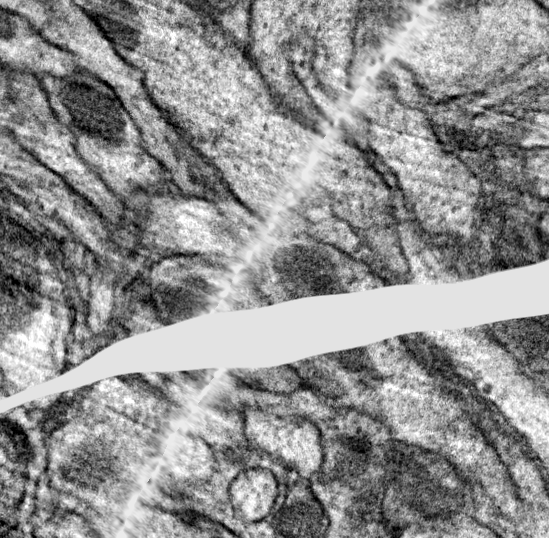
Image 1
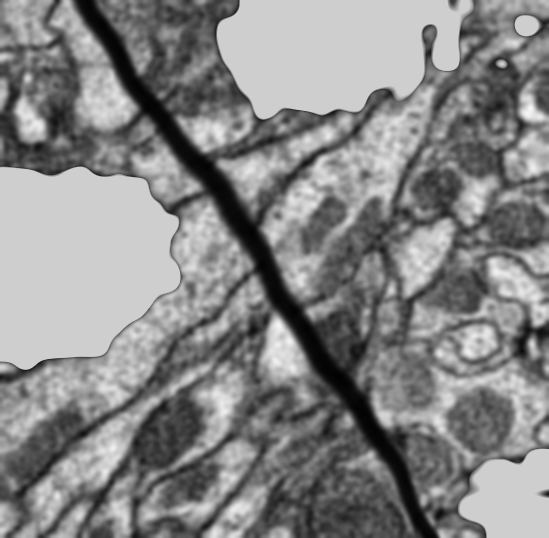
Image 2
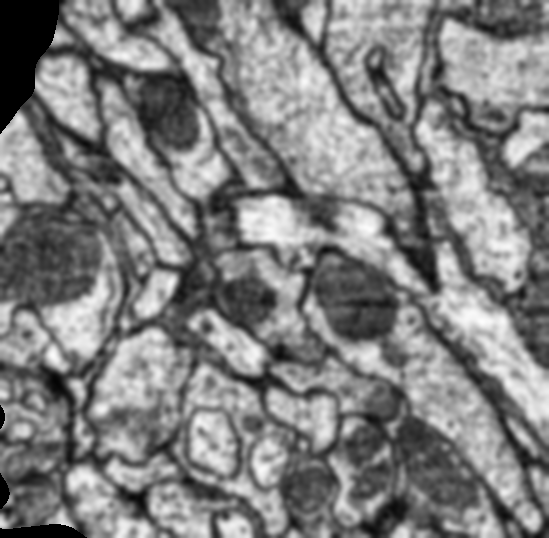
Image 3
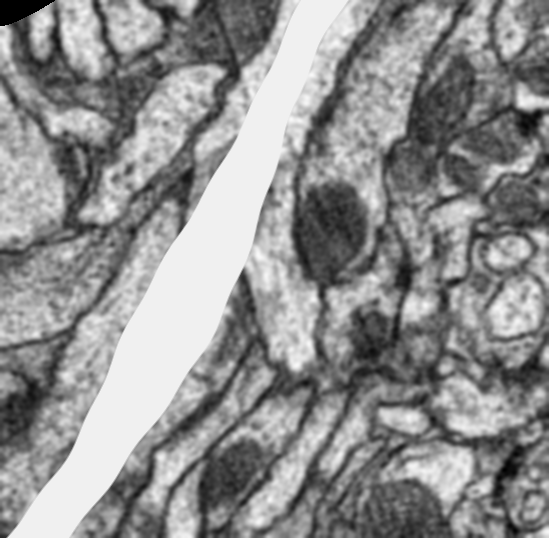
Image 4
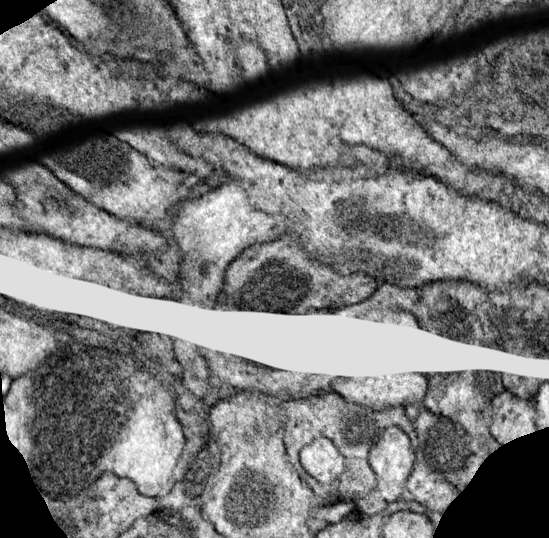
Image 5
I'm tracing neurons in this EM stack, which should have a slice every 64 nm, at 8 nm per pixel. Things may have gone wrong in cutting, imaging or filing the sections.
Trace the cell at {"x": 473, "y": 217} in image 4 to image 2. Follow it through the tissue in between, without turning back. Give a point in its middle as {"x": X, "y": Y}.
{"x": 417, "y": 257}

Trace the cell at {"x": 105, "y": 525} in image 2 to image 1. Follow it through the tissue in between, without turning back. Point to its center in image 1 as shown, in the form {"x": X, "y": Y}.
{"x": 2, "y": 34}

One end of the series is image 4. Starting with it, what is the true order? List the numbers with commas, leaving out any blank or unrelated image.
4, 3, 1, 5, 2

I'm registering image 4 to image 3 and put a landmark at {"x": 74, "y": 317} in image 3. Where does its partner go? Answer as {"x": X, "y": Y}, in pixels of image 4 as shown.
{"x": 442, "y": 482}

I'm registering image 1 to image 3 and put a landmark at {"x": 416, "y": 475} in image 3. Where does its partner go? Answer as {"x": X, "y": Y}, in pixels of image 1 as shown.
{"x": 403, "y": 495}

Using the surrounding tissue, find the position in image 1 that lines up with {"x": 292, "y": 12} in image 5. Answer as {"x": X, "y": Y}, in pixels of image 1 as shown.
{"x": 364, "y": 24}

